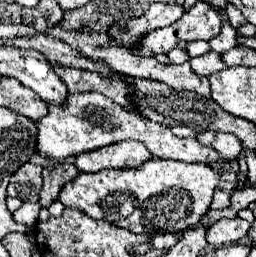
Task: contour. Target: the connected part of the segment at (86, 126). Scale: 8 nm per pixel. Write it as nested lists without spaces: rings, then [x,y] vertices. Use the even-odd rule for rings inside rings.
[[[83,92],[83,94],[69,94],[67,104],[49,104],[47,116],[43,120],[35,122],[37,126],[37,152],[45,158],[69,158],[77,156],[81,152],[91,152],[115,142],[123,140],[139,140],[143,142],[155,158],[165,160],[181,160],[181,162],[203,162],[203,164],[221,164],[225,162],[223,156],[219,156],[215,150],[199,144],[195,138],[177,138],[171,128],[151,122],[143,118],[137,112],[125,110],[113,100],[107,100],[107,96],[99,92]]]

